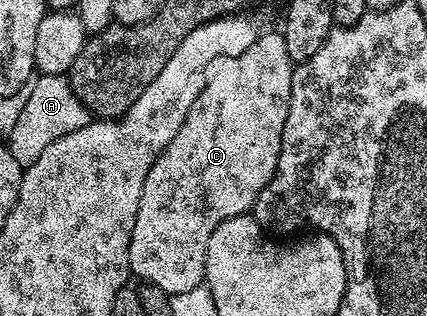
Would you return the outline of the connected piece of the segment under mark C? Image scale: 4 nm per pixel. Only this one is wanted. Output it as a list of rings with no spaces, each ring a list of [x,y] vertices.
[[[275,31],[275,33],[260,32],[253,47],[249,47],[249,51],[241,51],[241,55],[236,57],[224,57],[210,70],[201,95],[197,95],[193,107],[189,107],[189,115],[185,115],[185,123],[181,123],[181,131],[177,131],[177,135],[173,135],[169,147],[165,147],[165,151],[161,151],[157,163],[153,163],[153,167],[149,167],[149,175],[145,175],[145,187],[141,191],[141,203],[137,207],[137,219],[133,223],[133,235],[129,239],[131,272],[136,278],[140,277],[138,279],[140,282],[161,287],[161,291],[165,291],[169,295],[181,291],[193,291],[193,287],[204,284],[203,272],[205,271],[205,255],[207,254],[209,235],[213,235],[213,231],[217,231],[217,227],[221,223],[225,223],[225,219],[250,214],[254,210],[257,195],[261,195],[261,191],[267,186],[269,179],[273,179],[277,159],[281,155],[281,135],[285,131],[285,119],[289,115],[292,72],[293,62],[289,59],[289,51],[285,51],[285,39],[282,32],[279,31]]]

